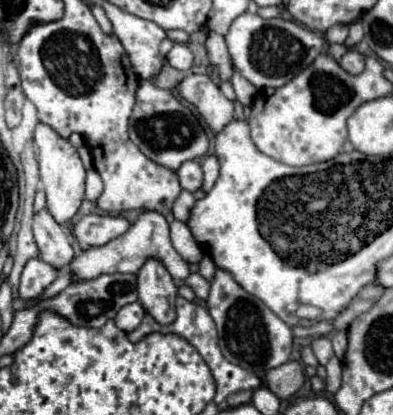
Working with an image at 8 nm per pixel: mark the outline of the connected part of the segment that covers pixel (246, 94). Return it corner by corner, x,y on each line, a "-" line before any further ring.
233,66
231,84
233,84
233,90
235,90
235,94
237,94
237,100
239,100
243,106
251,106
257,88
255,88
247,78
243,78
241,72
239,72
235,66

